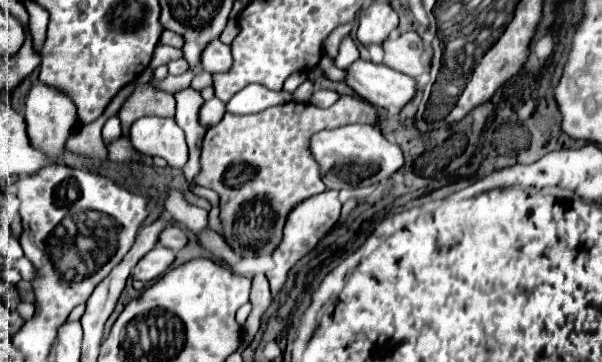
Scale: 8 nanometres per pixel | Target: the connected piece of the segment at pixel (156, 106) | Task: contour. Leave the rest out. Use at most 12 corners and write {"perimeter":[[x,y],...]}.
{"perimeter":[[136,85],[118,117],[122,131],[144,115],[174,117],[174,95]]}

